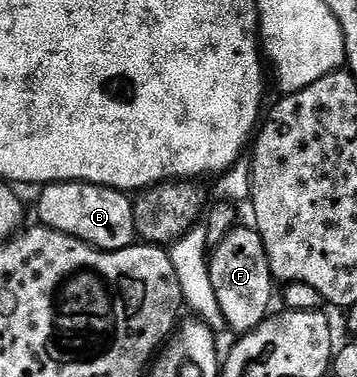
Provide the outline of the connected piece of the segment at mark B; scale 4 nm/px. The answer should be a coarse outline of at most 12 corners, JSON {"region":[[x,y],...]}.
{"region":[[90,181],[40,190],[36,220],[115,251],[134,244],[128,192]]}

